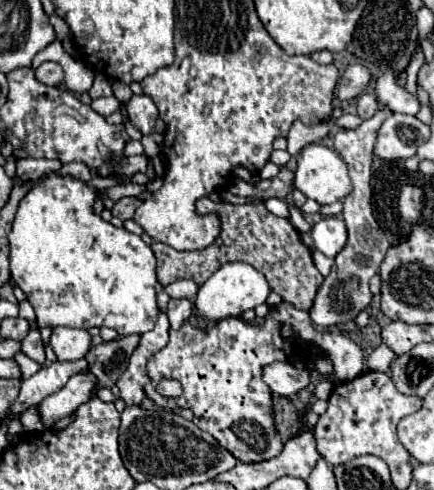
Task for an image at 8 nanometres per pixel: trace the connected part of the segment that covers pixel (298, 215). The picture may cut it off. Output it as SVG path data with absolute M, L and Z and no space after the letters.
M289 207L289 209L291 209L291 223L293 223L299 231L309 233L309 231L311 231L311 225L303 219L303 213L301 213L297 207Z

